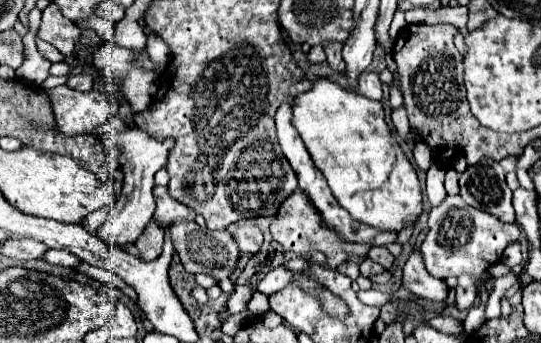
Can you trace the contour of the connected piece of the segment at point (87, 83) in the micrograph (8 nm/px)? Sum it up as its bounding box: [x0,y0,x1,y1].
[66,75,94,91]

